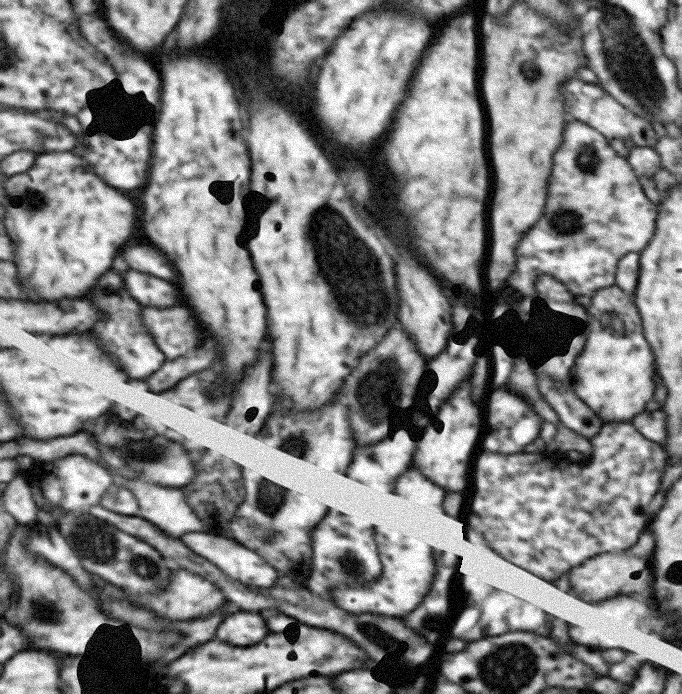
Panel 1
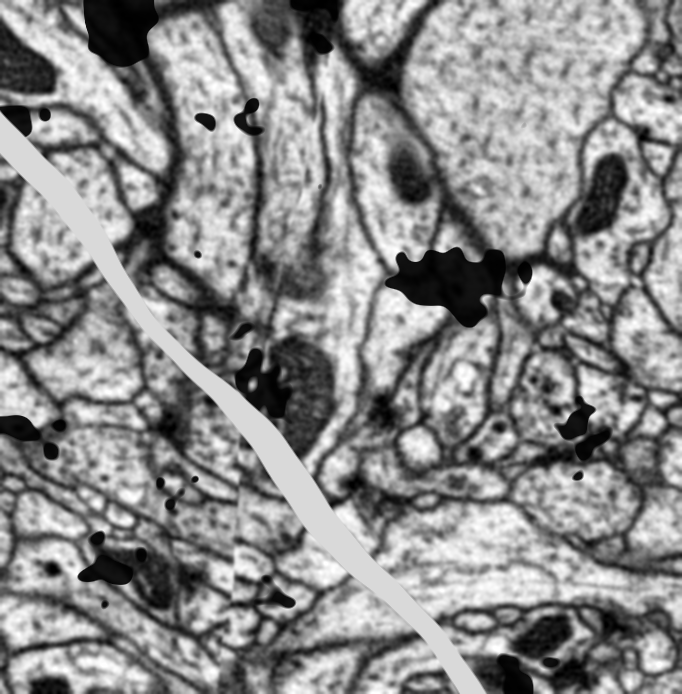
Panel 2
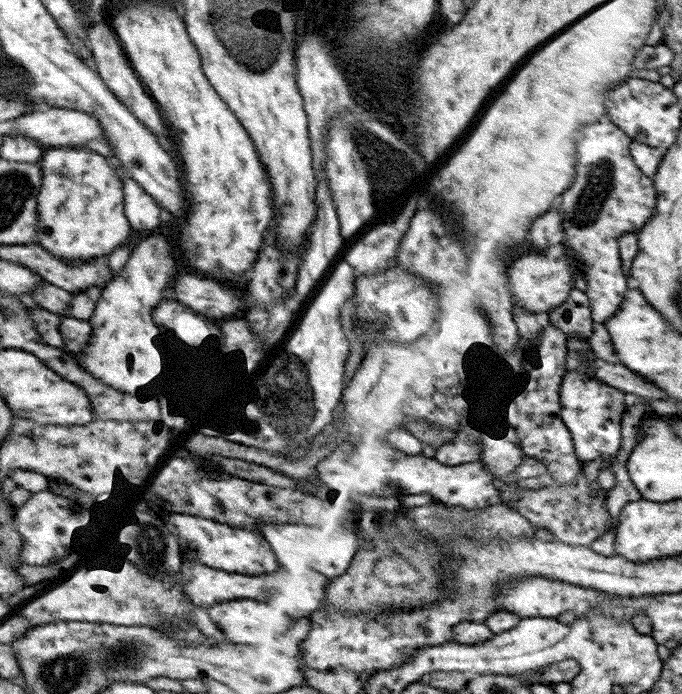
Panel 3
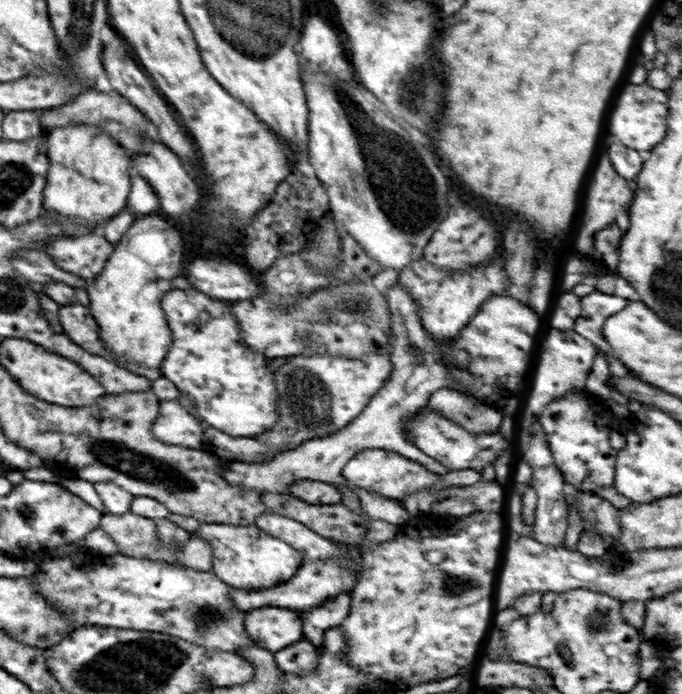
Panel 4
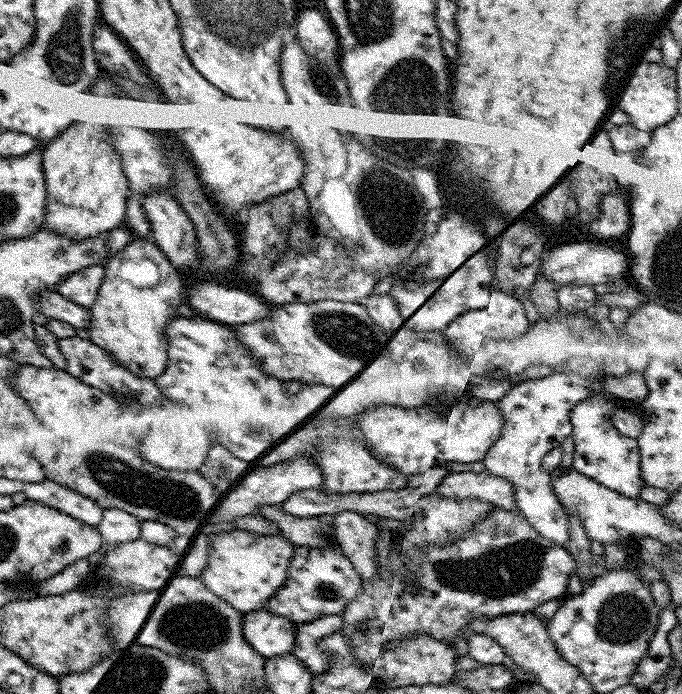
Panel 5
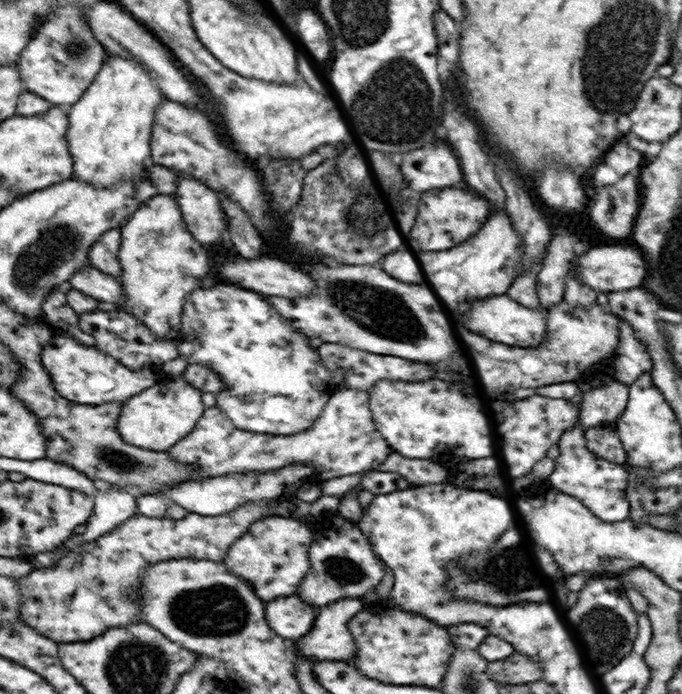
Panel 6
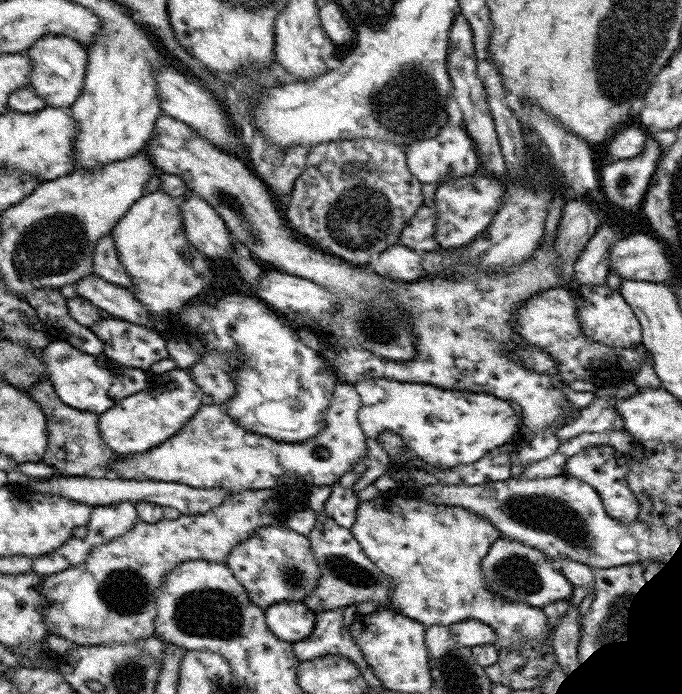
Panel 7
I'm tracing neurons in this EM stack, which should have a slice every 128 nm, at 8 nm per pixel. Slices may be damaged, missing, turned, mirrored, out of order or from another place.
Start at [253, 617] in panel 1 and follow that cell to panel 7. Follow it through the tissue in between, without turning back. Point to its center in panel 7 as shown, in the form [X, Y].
[293, 622]

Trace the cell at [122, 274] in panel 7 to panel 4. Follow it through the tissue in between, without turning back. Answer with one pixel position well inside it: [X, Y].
[85, 256]

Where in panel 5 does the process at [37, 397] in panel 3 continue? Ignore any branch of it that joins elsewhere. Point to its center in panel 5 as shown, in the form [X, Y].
[57, 396]

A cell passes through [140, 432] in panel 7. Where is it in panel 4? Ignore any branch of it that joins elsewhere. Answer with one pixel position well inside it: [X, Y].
[178, 426]

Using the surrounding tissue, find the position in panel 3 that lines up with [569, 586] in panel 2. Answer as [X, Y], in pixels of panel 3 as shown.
[552, 599]

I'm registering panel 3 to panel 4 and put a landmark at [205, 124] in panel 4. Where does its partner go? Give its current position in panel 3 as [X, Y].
[204, 133]

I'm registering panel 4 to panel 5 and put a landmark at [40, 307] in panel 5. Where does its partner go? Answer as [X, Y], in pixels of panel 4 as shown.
[51, 278]

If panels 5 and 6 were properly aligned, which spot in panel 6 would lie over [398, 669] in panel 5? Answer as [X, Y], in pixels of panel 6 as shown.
[400, 667]

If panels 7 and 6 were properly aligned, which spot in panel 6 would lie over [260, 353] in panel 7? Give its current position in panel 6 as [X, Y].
[268, 349]

